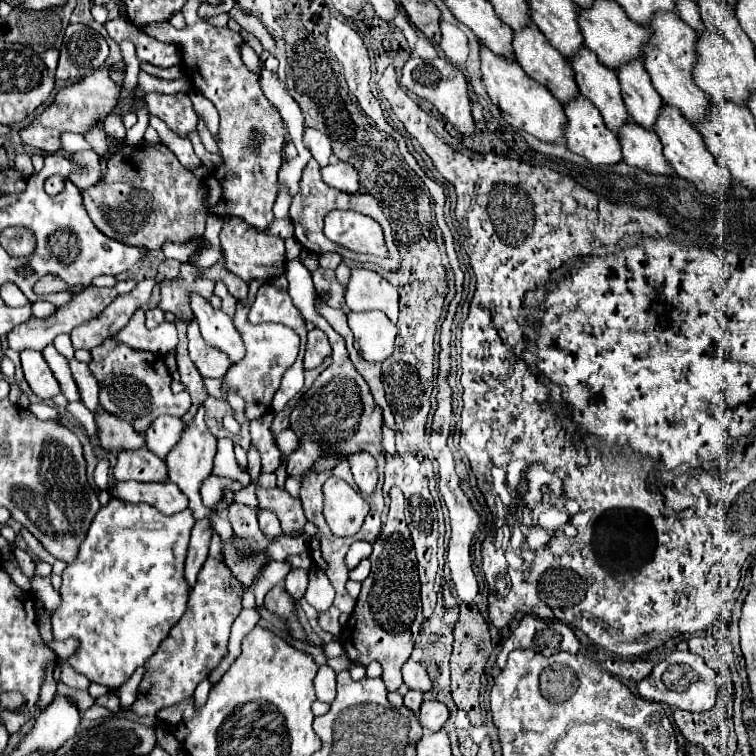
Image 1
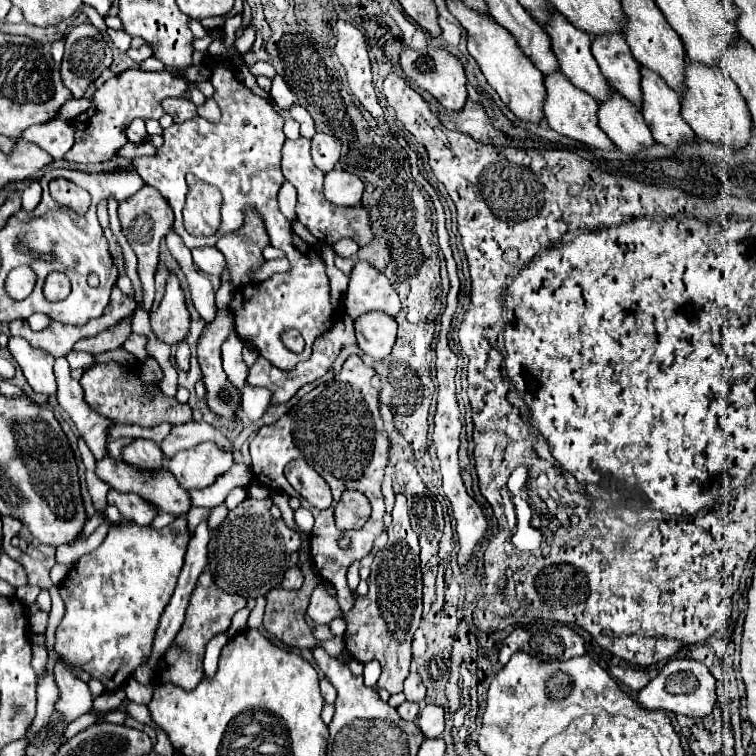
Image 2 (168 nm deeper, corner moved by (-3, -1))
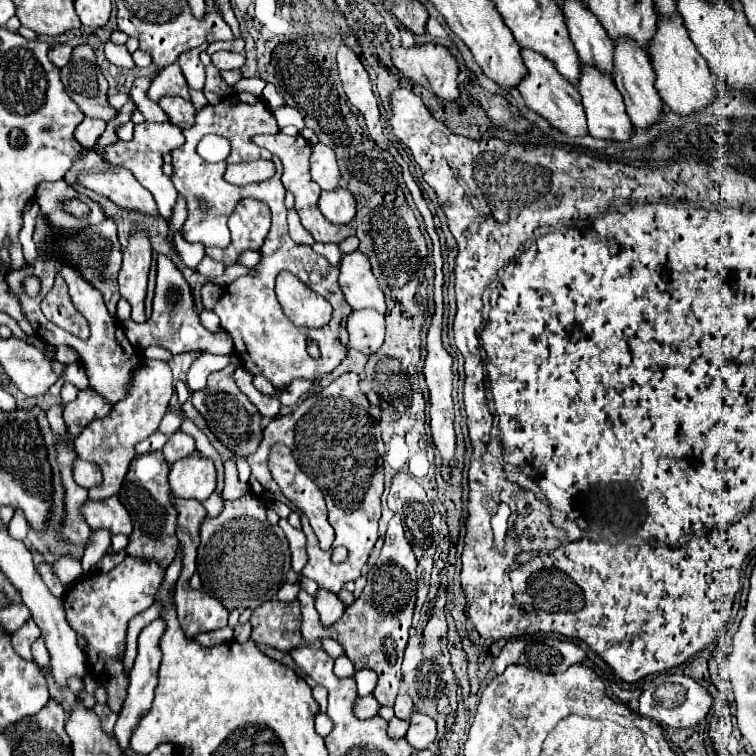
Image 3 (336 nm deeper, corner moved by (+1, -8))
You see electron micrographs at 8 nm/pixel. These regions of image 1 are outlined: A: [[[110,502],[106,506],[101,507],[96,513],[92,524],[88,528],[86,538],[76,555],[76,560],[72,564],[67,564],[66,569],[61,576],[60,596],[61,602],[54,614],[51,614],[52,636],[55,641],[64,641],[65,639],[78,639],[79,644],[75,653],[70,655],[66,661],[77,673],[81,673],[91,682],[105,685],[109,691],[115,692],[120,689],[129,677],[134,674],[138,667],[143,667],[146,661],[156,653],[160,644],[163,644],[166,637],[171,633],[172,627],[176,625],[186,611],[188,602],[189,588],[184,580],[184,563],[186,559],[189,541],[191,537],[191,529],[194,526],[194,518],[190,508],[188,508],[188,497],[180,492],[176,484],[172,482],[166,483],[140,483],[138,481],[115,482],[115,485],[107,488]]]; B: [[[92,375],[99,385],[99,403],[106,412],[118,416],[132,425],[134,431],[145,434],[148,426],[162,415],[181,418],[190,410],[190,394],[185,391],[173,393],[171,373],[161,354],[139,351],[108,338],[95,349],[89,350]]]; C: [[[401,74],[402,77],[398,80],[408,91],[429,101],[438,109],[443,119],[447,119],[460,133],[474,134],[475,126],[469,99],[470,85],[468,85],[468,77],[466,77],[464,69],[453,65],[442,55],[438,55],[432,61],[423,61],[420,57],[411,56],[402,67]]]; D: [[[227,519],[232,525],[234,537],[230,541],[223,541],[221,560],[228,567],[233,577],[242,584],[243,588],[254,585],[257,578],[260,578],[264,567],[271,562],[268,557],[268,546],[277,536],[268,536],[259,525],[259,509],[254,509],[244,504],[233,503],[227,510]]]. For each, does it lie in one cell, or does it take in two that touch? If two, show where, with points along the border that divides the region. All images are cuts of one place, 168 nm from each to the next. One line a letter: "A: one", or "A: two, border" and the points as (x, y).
A: two, border (111, 498), (114, 497), (134, 503), (145, 502), (167, 515), (187, 508)
B: one
C: one
D: one

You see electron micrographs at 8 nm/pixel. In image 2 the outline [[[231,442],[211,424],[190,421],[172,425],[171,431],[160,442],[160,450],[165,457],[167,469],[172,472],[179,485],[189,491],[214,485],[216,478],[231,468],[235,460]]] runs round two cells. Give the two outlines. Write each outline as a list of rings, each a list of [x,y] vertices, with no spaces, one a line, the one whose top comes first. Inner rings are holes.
[[[190,421],[185,424],[172,425],[165,439],[160,442],[160,450],[163,452],[165,460],[180,451],[187,450],[202,444],[202,442],[216,442],[219,447],[232,451],[234,448],[230,440],[223,436],[214,426],[202,421]]]
[[[205,441],[175,454],[166,460],[166,466],[179,485],[189,491],[214,485],[216,478],[227,472],[234,460],[234,452],[226,451],[216,442]]]

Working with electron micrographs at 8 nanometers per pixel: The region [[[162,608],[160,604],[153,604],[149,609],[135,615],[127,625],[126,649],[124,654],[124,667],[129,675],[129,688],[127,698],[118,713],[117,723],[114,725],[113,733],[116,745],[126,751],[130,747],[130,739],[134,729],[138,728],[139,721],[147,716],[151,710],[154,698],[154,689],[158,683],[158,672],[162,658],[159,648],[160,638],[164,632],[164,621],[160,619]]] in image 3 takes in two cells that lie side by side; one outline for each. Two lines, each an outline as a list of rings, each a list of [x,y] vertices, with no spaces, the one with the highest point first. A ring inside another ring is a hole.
[[[153,604],[149,609],[135,615],[127,625],[126,649],[124,654],[124,667],[126,672],[130,672],[133,668],[135,658],[138,652],[138,635],[151,623],[152,620],[160,619],[162,608],[160,604]]]
[[[155,619],[146,625],[141,631],[141,634],[138,635],[138,652],[133,668],[128,672],[129,688],[127,698],[125,698],[120,713],[118,713],[119,719],[117,719],[117,723],[115,723],[113,729],[116,745],[119,745],[123,752],[130,747],[131,736],[133,736],[134,729],[138,728],[139,721],[141,721],[144,716],[147,716],[147,713],[151,710],[154,689],[158,683],[158,672],[162,658],[159,641],[163,636],[163,632],[164,621],[161,619]]]

